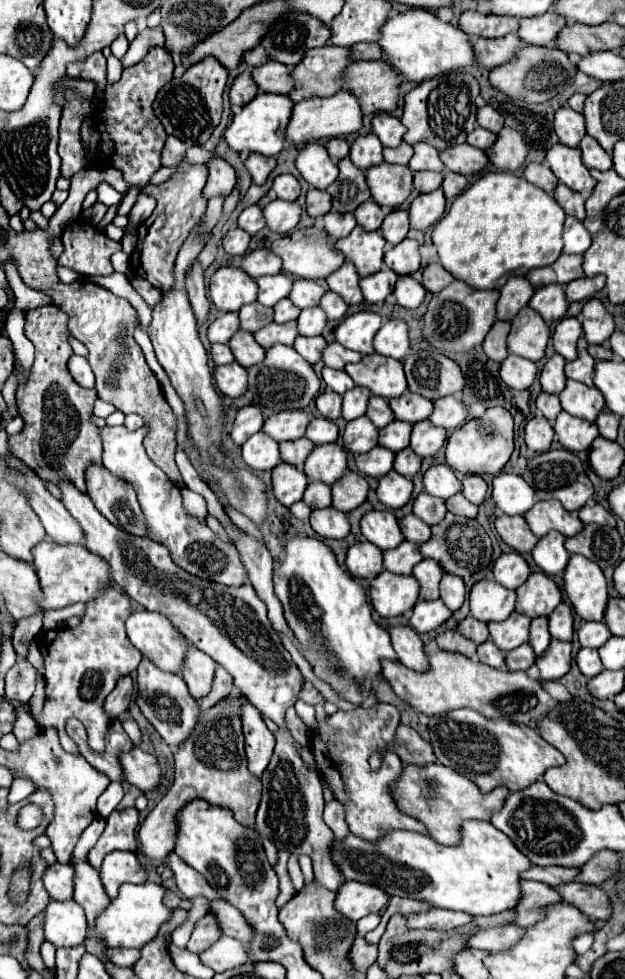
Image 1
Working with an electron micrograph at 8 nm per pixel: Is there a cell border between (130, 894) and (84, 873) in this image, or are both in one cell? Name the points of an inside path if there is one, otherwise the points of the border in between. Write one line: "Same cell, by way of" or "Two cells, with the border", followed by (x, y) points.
Two cells, with the border (92, 932), (95, 928), (96, 920), (107, 910), (107, 907), (109, 907), (112, 900)

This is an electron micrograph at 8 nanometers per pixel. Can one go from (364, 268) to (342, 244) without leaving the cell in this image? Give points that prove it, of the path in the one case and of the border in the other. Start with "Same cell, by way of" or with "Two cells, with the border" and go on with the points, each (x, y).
Same cell, by way of (359, 264)

